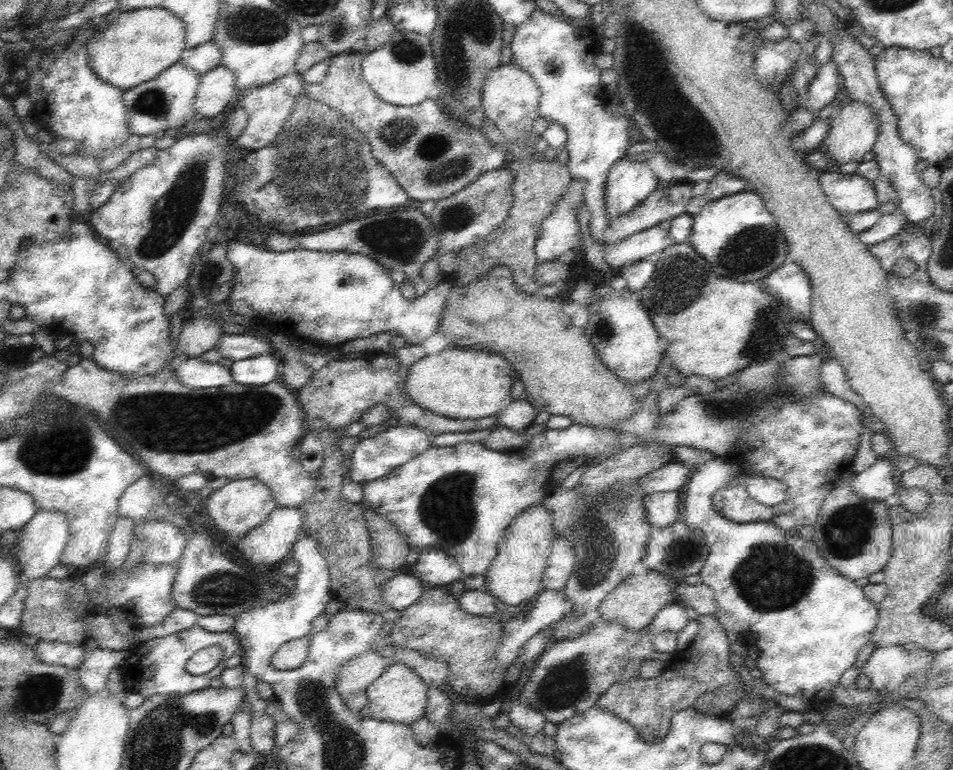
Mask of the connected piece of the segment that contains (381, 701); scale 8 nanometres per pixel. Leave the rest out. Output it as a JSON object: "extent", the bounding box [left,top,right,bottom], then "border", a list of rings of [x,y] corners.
{"extent":[366,662,428,725],"border":[[[391,662],[383,674],[369,688],[366,688],[367,706],[371,717],[391,723],[411,725],[425,714],[428,686],[422,678],[405,664]]]}

